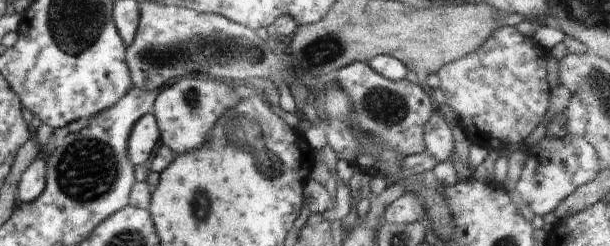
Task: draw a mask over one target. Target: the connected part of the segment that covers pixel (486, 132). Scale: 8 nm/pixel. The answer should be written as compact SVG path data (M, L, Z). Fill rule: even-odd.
M501 26L489 35L477 51L439 69L439 89L446 97L446 104L459 116L458 124L473 144L488 147L490 151L501 151L505 147L530 141L538 136L550 102L548 55L549 51L519 33L515 26Z

